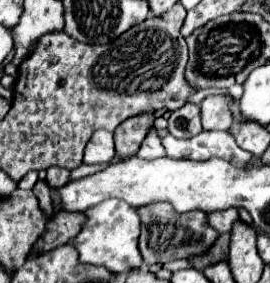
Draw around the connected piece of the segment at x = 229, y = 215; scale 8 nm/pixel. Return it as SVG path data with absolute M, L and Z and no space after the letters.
M229 209L217 215L207 215L207 219L209 219L209 225L219 233L231 233L233 225L239 221L239 215L237 215L237 209Z

